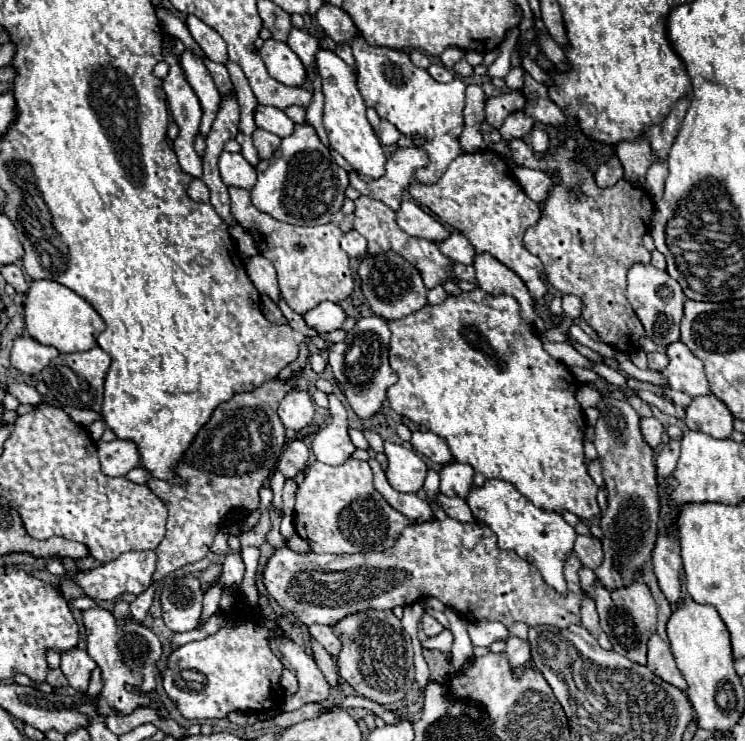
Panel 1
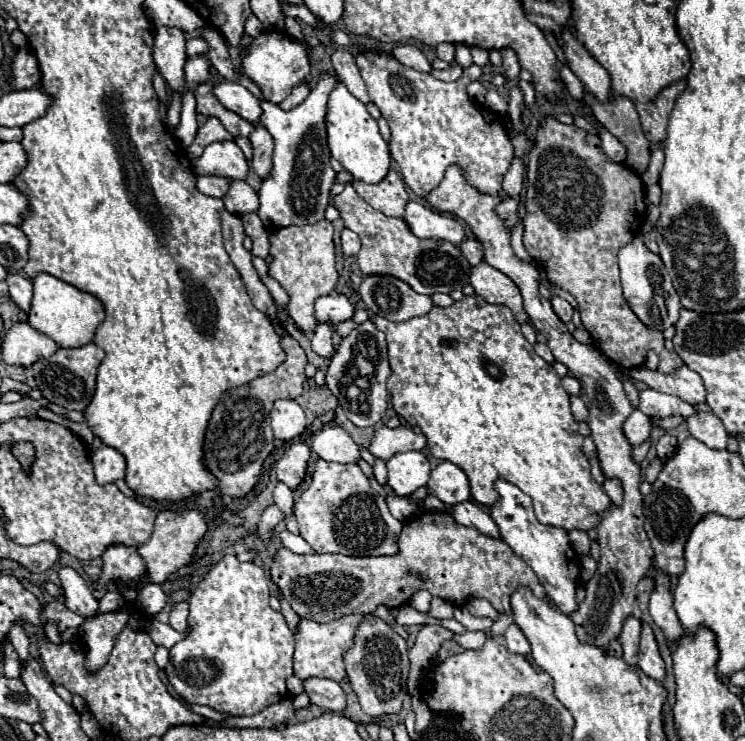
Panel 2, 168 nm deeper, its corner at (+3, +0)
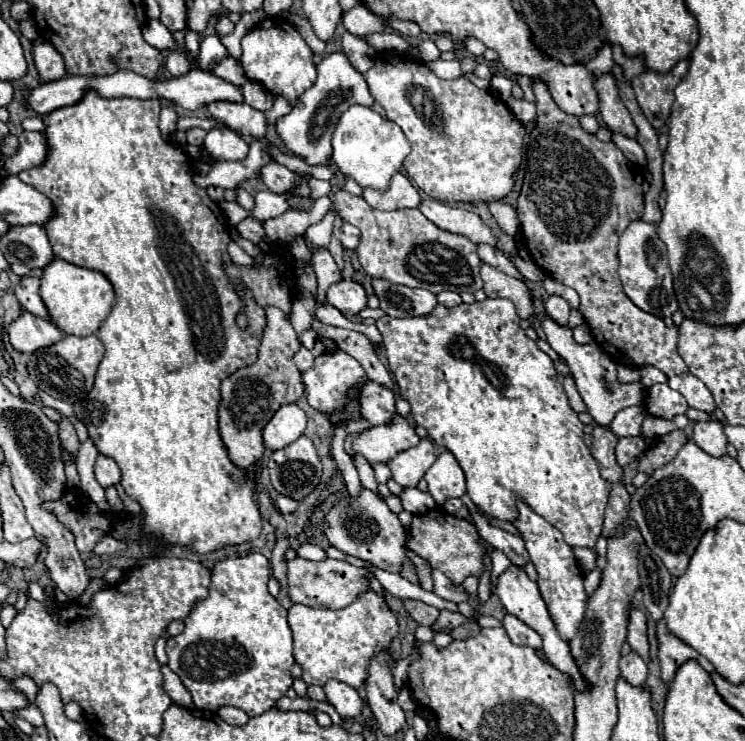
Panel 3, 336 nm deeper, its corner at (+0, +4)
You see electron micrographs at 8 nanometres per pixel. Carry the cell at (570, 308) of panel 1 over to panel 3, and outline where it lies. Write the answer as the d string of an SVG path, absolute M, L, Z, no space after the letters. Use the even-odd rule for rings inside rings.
M549 296L545 300L545 314L555 320L559 326L567 326L569 318L569 304L561 296Z

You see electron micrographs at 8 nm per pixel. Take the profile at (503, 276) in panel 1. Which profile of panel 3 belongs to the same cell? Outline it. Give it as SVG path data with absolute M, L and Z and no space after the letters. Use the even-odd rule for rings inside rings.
M489 264L481 266L481 278L485 282L483 290L487 298L507 298L515 304L519 318L527 320L533 316L533 300L529 288L521 280L509 278Z

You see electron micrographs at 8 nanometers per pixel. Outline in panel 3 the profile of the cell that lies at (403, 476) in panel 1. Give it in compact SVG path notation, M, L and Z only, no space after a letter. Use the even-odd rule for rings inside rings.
M423 438L417 446L399 452L389 468L393 472L393 480L405 488L415 488L417 482L425 476L427 468L437 460L435 444L431 438Z

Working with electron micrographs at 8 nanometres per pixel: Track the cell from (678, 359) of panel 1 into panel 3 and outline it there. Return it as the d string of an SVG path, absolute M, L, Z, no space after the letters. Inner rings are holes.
M685 372L681 376L671 376L669 378L669 386L677 392L681 392L687 400L687 404L695 410L703 410L707 414L713 414L715 412L715 402L713 402L713 396L711 392L707 390L707 386L697 378L693 376L691 372Z

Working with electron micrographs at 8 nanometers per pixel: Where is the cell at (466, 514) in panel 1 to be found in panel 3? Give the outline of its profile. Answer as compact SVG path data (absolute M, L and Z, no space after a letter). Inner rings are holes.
M471 514L473 518L473 524L477 528L477 532L497 550L501 550L513 564L517 566L525 566L529 562L529 554L527 554L527 548L525 548L525 542L521 536L515 536L515 534L509 534L501 528L495 528L489 524L489 518L483 516L483 514Z

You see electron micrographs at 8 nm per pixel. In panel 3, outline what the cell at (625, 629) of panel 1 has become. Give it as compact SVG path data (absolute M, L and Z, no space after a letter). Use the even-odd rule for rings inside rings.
M629 652L625 658L619 660L619 668L621 668L621 676L631 686L643 686L645 684L645 680L647 680L647 664L639 654Z

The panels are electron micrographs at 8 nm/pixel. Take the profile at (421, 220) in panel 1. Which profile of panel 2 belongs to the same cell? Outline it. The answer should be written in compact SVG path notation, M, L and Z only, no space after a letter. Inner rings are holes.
M408 202L404 220L410 232L418 238L432 238L432 240L446 240L450 244L460 244L466 234L460 222L452 216L438 214L432 208L426 208L418 202Z

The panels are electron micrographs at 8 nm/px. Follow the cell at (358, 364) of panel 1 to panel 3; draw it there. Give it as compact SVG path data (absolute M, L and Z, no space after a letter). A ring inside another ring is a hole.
M367 380L361 390L361 416L371 426L391 424L397 416L395 410L395 394L381 384Z

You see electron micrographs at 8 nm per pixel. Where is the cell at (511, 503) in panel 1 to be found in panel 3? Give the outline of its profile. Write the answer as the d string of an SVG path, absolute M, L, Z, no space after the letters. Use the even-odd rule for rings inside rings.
M521 500L517 502L517 508L519 508L519 518L513 524L519 528L519 532L525 540L525 546L529 550L531 562L535 564L535 568L539 572L537 584L539 584L541 598L547 604L547 610L551 614L551 620L555 624L559 636L565 642L569 642L579 632L579 626L581 626L581 620L583 620L583 614L587 608L587 592L583 588L583 572L573 556L573 548L567 546L567 542L563 540L563 534L555 526L551 526L545 518L535 514Z

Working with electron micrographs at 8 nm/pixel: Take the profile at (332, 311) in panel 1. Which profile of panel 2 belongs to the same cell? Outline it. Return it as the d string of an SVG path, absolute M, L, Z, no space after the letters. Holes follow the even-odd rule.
M332 292L328 296L320 296L316 300L316 320L318 322L328 322L332 326L350 320L354 314L354 306L348 302L344 294Z

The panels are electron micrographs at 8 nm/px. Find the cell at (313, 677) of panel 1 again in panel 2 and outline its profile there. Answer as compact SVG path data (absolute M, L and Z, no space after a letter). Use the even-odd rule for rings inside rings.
M306 678L304 692L308 694L310 704L316 704L320 708L334 710L334 712L342 712L346 708L346 694L342 692L342 688L336 680Z

